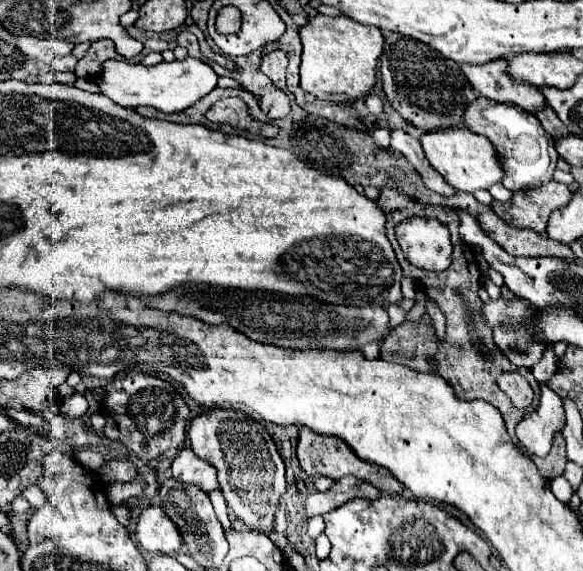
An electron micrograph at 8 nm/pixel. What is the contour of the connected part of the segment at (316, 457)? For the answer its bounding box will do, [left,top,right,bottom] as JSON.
[297,428,403,494]

